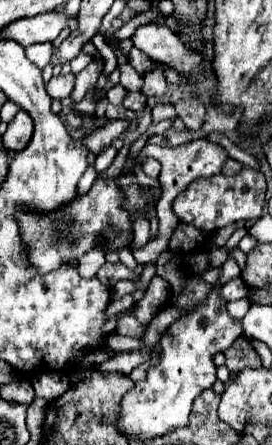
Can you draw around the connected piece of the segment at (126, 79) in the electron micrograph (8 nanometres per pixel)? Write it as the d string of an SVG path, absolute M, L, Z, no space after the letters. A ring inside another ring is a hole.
M114 50L114 54L117 57L118 68L120 69L120 84L127 88L129 91L140 91L142 88L142 76L137 74L134 68L130 66L126 66L126 59L122 55L121 51Z

